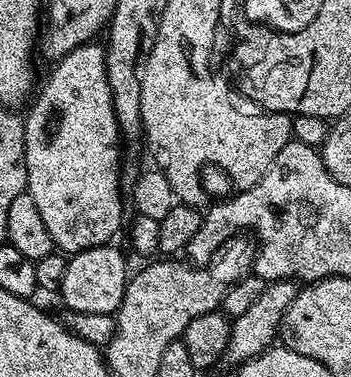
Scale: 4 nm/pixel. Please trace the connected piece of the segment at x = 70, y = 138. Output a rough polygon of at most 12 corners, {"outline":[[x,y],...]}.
{"outline":[[105,47],[53,65],[24,118],[53,247],[126,222]]}

